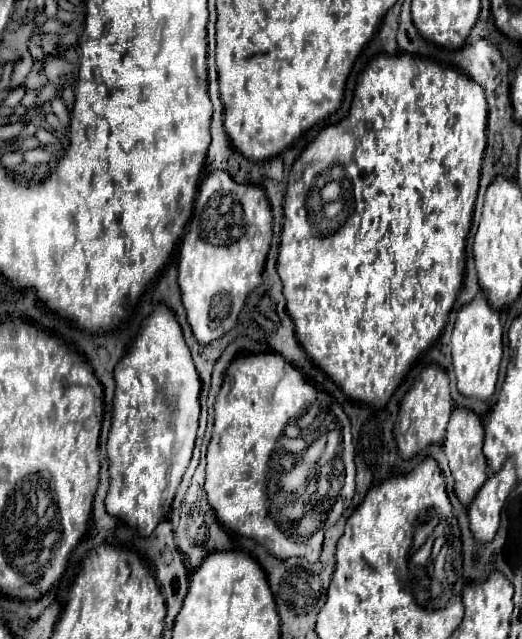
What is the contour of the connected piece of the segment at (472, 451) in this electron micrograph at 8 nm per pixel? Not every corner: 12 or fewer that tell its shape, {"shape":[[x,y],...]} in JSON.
{"shape":[[455,407],[443,447],[467,507],[487,479],[483,421]]}

